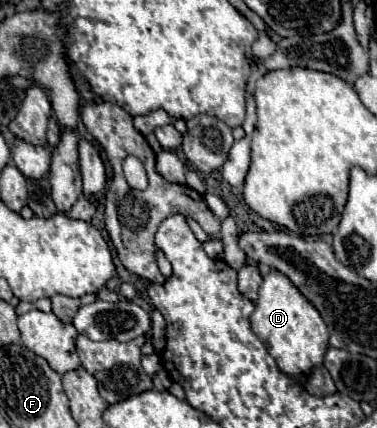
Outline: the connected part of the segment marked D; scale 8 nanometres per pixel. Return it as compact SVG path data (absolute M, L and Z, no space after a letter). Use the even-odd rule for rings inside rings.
M269 271L259 287L259 299L255 301L255 311L249 317L251 331L267 347L269 355L275 359L281 373L289 377L309 375L313 367L323 363L325 351L329 347L329 331L317 309L305 301L305 297L291 285L287 277L277 271Z

